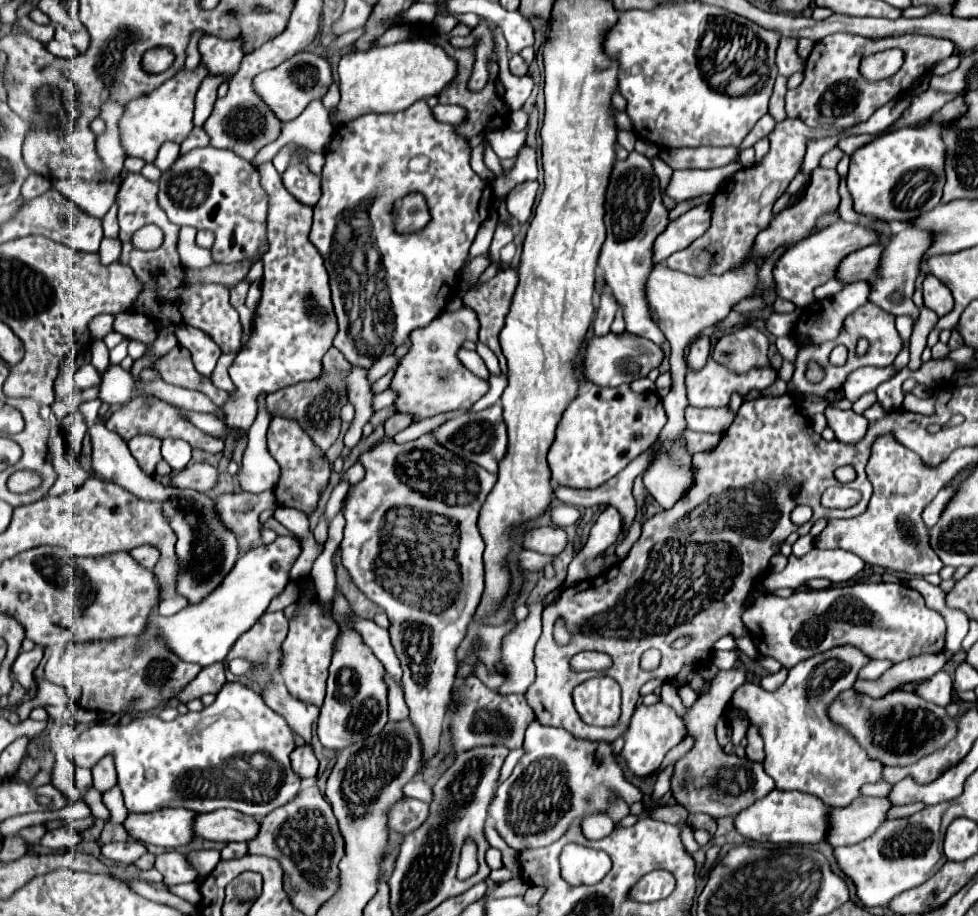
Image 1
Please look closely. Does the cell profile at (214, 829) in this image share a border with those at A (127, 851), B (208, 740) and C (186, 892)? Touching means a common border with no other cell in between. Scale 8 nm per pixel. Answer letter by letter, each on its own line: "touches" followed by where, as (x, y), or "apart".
A: apart
B: touches (231, 809)
C: apart

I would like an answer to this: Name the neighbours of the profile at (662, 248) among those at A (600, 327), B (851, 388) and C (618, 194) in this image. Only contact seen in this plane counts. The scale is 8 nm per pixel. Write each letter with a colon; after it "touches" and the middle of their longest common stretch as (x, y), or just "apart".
A: apart
B: apart
C: touches (655, 240)

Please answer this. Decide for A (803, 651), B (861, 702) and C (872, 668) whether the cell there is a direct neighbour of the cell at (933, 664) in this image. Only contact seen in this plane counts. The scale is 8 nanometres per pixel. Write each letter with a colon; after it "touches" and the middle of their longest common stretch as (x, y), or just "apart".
A: touches (917, 655)
B: touches (880, 697)
C: touches (877, 678)

